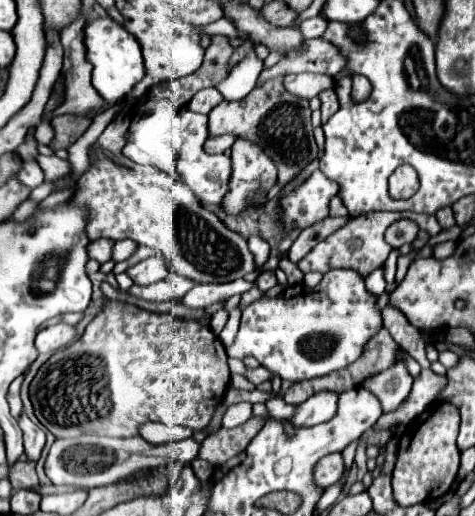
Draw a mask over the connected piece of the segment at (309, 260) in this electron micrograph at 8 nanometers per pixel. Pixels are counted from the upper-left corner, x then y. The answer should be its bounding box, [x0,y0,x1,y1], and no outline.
[298,212,442,276]

